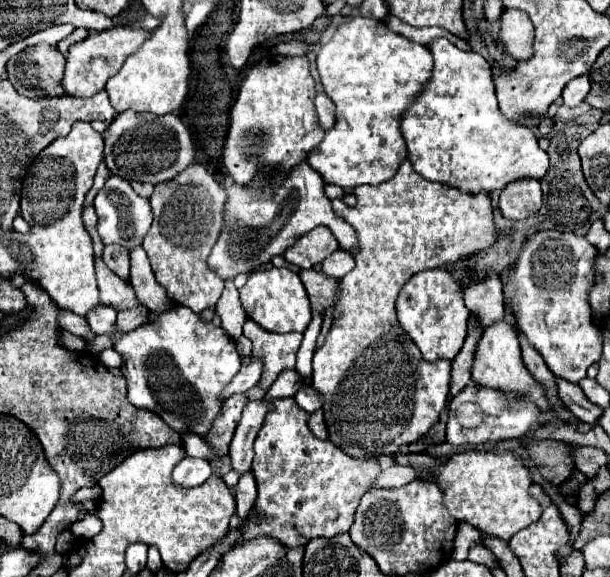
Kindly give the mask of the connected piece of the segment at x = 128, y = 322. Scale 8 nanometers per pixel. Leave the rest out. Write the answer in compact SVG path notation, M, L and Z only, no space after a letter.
M136 307L132 311L120 311L118 313L118 321L116 321L116 333L130 333L132 329L140 327L148 317L148 309L146 307Z

